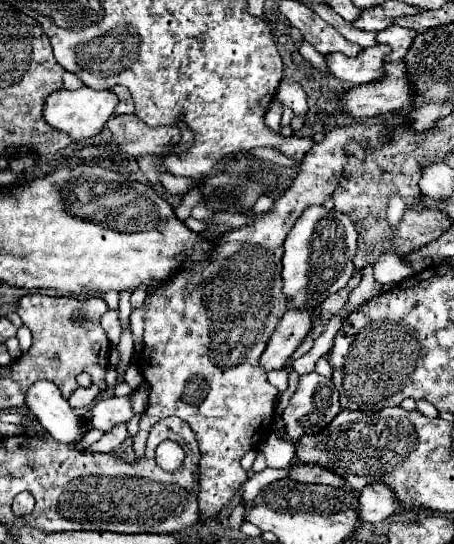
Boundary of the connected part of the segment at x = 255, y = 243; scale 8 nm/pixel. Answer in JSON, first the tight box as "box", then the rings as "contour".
{"box":[133,113,397,521],"contour":[[[387,113],[387,115],[377,115],[377,117],[371,117],[371,119],[367,119],[367,121],[355,121],[355,123],[351,123],[351,125],[345,125],[345,127],[335,127],[333,131],[329,131],[327,133],[327,137],[325,137],[325,141],[321,141],[321,143],[317,143],[307,155],[305,155],[305,159],[303,159],[303,163],[301,163],[301,171],[299,171],[299,175],[297,175],[297,179],[293,181],[293,185],[291,185],[291,189],[287,189],[285,191],[285,195],[283,197],[279,197],[277,201],[275,201],[275,209],[273,211],[269,211],[269,213],[265,213],[265,215],[259,215],[257,219],[255,219],[255,223],[253,225],[249,225],[249,227],[241,227],[241,229],[233,229],[233,231],[227,231],[225,235],[223,235],[223,239],[219,239],[217,243],[215,243],[215,251],[211,253],[211,257],[207,259],[207,261],[203,261],[203,263],[189,263],[187,265],[187,269],[183,269],[183,271],[179,271],[169,283],[165,283],[165,285],[161,285],[161,287],[157,287],[151,295],[147,295],[147,299],[145,299],[145,307],[147,307],[147,313],[143,315],[143,319],[145,319],[145,343],[143,343],[143,353],[141,353],[141,363],[139,363],[139,369],[141,369],[141,375],[147,379],[147,385],[149,385],[149,405],[147,405],[147,409],[143,411],[143,415],[141,415],[141,423],[139,423],[139,433],[133,437],[133,451],[135,451],[135,457],[137,459],[141,459],[143,457],[143,453],[145,453],[145,443],[147,443],[147,435],[149,435],[149,429],[159,421],[159,419],[163,419],[163,417],[169,417],[169,415],[177,415],[177,417],[181,417],[191,429],[193,429],[193,433],[195,433],[195,439],[197,439],[197,443],[199,443],[199,451],[201,451],[201,459],[199,459],[199,495],[197,495],[197,503],[199,503],[199,521],[205,521],[205,519],[209,519],[209,517],[213,517],[213,515],[217,515],[231,499],[233,499],[233,495],[235,495],[235,491],[239,489],[239,485],[241,483],[245,483],[247,481],[247,471],[239,465],[239,461],[241,461],[241,457],[247,453],[247,451],[251,451],[251,449],[257,449],[257,447],[261,447],[261,443],[267,439],[267,435],[269,435],[269,431],[271,431],[271,421],[273,421],[273,415],[275,415],[275,403],[277,403],[277,395],[279,395],[279,391],[267,381],[267,375],[263,373],[263,369],[259,367],[259,355],[263,353],[263,349],[265,349],[265,345],[267,345],[267,339],[271,337],[271,333],[275,331],[275,325],[279,323],[279,319],[283,317],[283,313],[287,311],[287,297],[281,293],[281,287],[283,287],[283,283],[281,283],[281,257],[283,257],[283,241],[285,241],[285,237],[287,237],[287,233],[291,231],[291,227],[297,223],[297,219],[299,219],[299,215],[307,209],[307,207],[311,207],[311,205],[323,205],[331,195],[333,195],[333,191],[337,189],[337,185],[339,185],[339,181],[343,179],[343,171],[345,171],[345,163],[347,163],[347,157],[349,157],[349,153],[347,153],[347,149],[345,149],[345,145],[349,143],[349,141],[355,141],[355,143],[359,143],[363,149],[367,149],[367,147],[381,147],[381,145],[385,145],[385,143],[389,143],[389,139],[391,139],[391,129],[389,129],[389,119],[391,117],[395,117],[397,113]]]}

